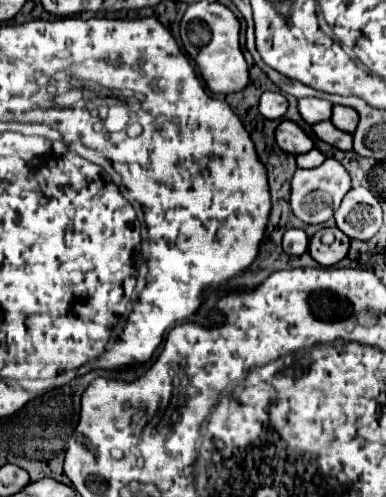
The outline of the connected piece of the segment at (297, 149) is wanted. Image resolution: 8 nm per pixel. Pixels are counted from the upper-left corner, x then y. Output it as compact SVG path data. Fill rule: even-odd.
M282 120L276 128L276 142L288 154L302 154L314 148L312 138L294 122Z

